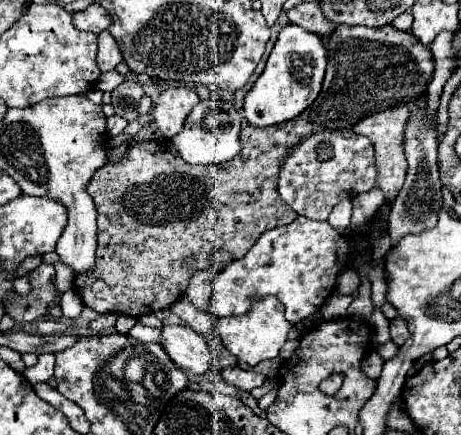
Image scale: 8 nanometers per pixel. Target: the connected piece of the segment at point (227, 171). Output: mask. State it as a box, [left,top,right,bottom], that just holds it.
[74,25,434,317]

